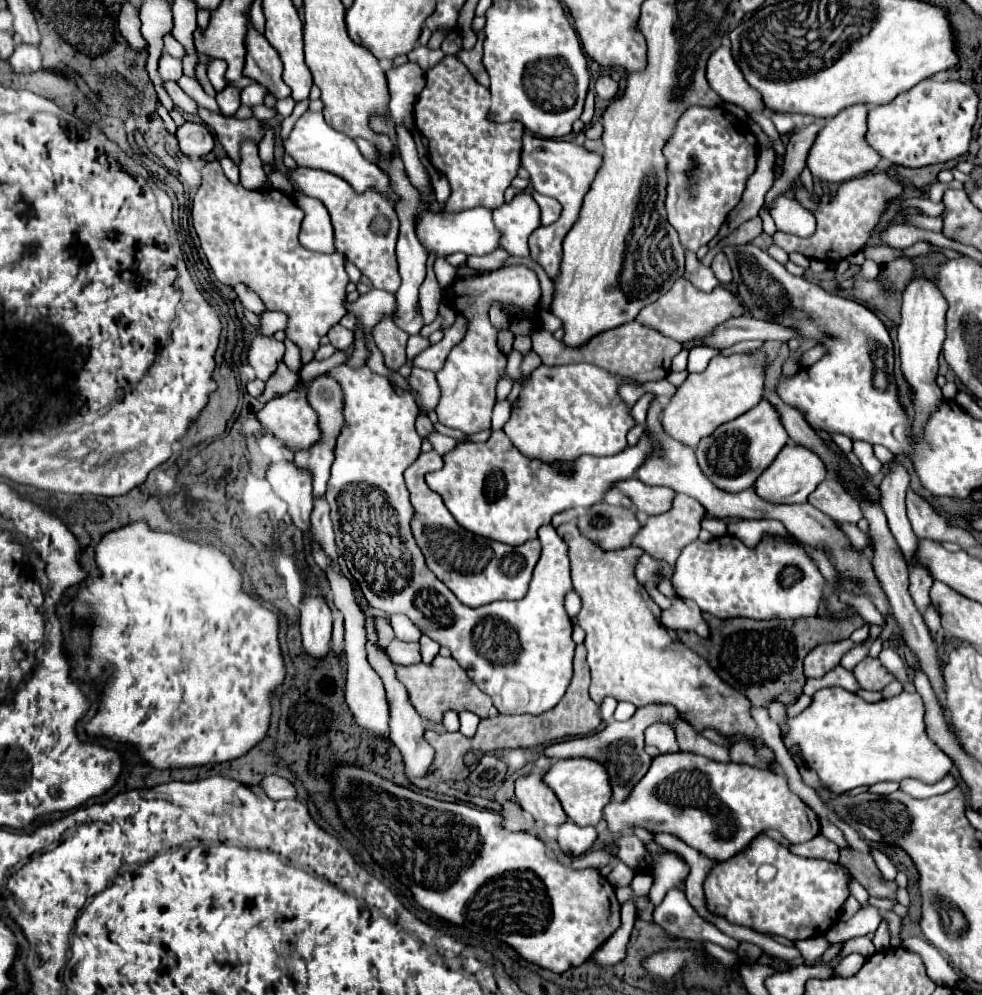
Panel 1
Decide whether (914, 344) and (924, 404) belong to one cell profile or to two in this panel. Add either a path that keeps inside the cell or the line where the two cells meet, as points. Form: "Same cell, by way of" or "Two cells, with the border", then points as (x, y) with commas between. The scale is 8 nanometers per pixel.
Same cell, by way of (915, 375)

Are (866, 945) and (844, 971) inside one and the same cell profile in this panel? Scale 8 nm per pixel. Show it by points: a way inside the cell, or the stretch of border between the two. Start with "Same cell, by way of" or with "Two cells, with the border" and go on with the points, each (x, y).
Two cells, with the border (834, 969), (838, 966), (838, 963), (844, 957), (852, 953), (859, 953), (867, 959)

